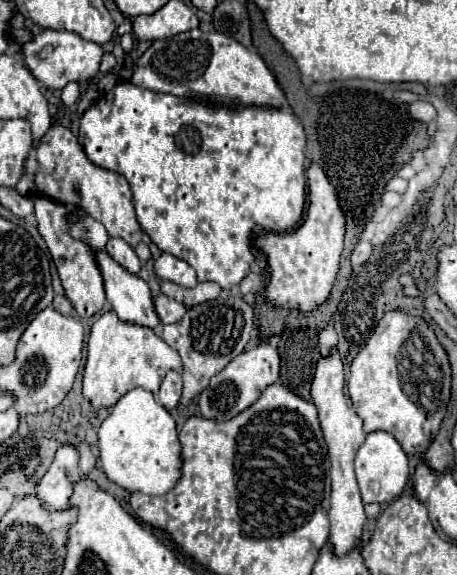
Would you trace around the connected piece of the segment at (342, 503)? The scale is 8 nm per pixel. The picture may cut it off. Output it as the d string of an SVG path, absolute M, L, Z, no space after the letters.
M337 349L331 351L331 357L319 359L315 377L311 383L311 395L313 403L319 411L319 421L321 421L321 431L329 449L329 461L331 461L331 509L329 509L329 521L331 521L331 533L329 533L329 543L333 547L333 553L337 557L347 555L351 549L359 547L363 541L363 533L367 527L367 515L363 509L359 485L355 479L355 469L353 469L353 459L361 443L365 441L367 433L363 431L363 423L359 415L355 413L353 407L347 405L345 395L343 395L343 363L339 359Z

